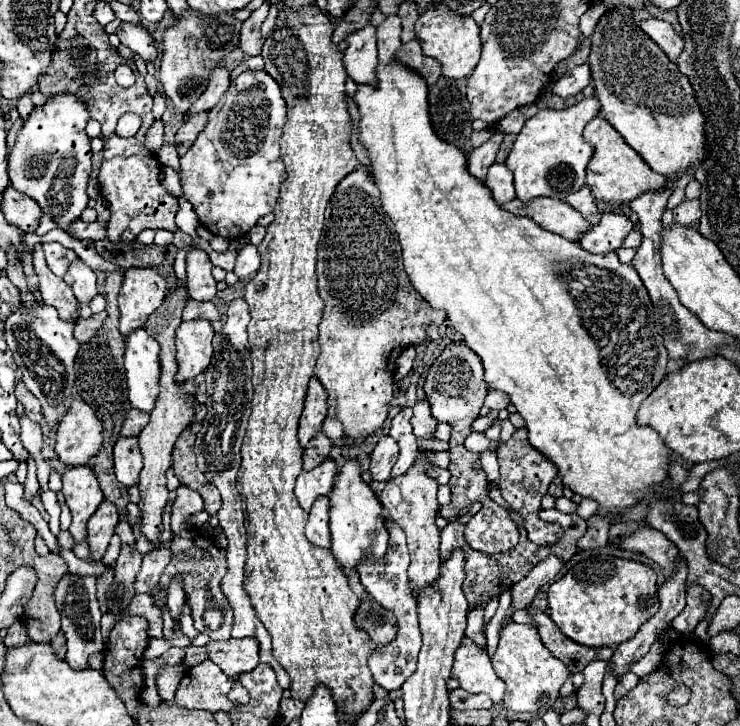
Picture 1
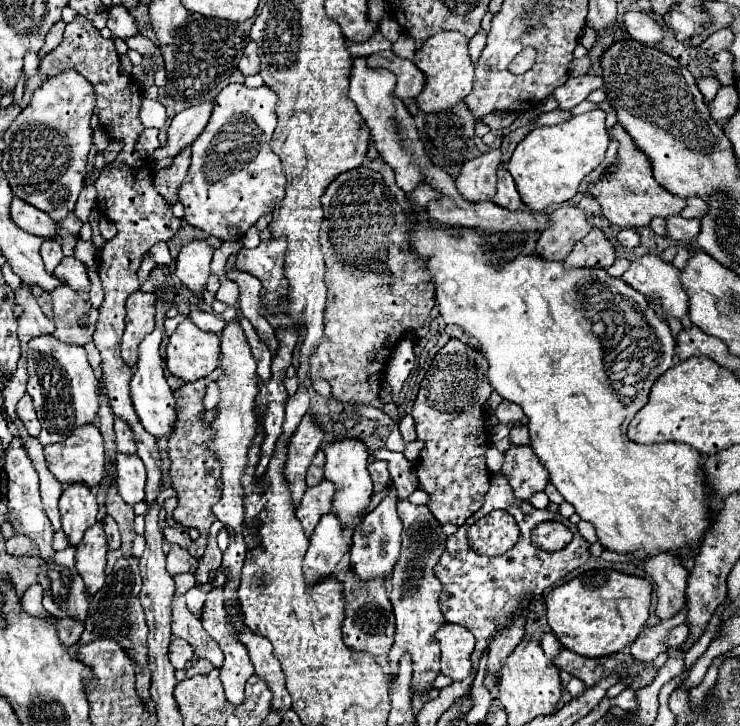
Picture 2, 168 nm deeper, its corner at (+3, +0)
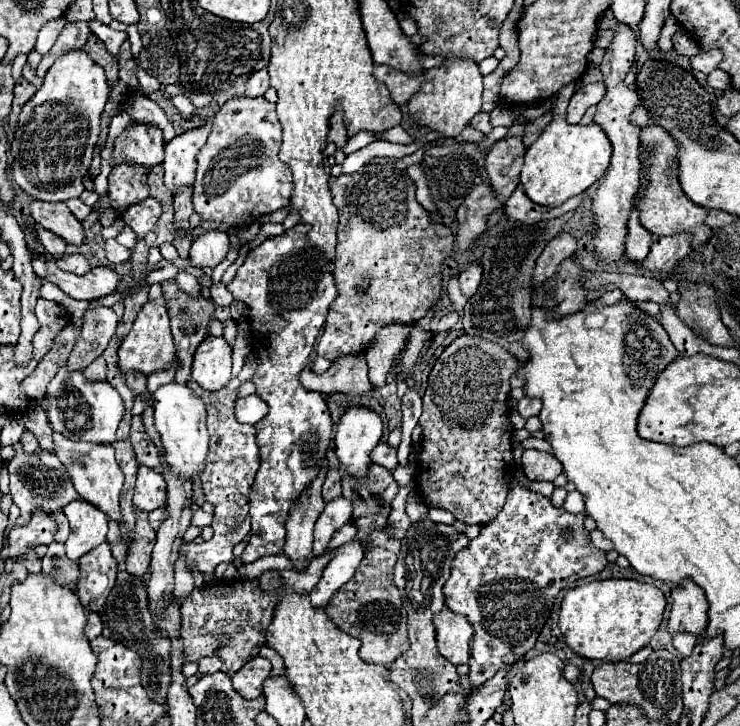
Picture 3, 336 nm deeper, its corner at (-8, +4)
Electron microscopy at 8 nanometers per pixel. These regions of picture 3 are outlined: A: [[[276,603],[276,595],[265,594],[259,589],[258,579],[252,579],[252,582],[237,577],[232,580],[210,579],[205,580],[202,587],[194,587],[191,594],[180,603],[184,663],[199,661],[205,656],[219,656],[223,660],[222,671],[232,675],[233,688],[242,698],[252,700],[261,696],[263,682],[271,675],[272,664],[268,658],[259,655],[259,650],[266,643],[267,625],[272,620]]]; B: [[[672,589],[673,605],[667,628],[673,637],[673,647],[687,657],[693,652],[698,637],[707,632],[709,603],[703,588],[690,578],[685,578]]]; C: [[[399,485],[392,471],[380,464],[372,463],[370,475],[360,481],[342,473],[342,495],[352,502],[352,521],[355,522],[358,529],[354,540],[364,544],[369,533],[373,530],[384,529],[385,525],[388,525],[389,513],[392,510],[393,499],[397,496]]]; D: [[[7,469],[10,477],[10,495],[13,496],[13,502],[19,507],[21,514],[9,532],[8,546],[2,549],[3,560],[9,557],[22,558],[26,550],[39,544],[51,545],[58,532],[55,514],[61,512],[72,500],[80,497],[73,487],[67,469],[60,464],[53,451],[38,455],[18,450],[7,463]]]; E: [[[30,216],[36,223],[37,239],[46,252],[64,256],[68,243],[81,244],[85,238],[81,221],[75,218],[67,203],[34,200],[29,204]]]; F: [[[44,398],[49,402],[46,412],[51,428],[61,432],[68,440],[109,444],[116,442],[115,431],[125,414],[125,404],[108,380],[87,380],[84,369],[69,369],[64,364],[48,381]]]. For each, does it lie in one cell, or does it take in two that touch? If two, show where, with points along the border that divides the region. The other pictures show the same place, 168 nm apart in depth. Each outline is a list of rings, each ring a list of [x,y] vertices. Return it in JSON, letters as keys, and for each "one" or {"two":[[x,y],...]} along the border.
{"A":{"two":[[258,655],[247,659],[231,674]]},"B":{"two":[[672,635],[680,630],[685,630],[692,632],[697,638]]},"C":"one","D":{"two":[[54,514],[50,510],[37,507],[25,523],[15,524]]},"E":{"two":[[36,226],[45,227],[68,242]]},"F":"one"}

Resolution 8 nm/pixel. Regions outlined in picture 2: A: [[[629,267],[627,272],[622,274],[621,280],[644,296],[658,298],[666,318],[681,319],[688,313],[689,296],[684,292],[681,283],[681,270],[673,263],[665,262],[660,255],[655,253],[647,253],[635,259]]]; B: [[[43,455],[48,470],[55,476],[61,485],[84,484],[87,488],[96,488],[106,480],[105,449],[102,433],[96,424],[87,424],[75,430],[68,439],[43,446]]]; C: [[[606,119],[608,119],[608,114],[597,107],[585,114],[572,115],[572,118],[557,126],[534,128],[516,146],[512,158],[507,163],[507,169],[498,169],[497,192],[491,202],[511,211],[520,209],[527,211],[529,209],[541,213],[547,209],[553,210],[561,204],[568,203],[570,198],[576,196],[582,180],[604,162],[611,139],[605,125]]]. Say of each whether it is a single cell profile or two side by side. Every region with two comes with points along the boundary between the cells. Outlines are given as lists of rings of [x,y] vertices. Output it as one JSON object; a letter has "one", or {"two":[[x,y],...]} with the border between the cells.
{"A":"one","B":"one","C":{"two":[[507,169],[506,171],[511,176],[521,201],[527,208]]}}

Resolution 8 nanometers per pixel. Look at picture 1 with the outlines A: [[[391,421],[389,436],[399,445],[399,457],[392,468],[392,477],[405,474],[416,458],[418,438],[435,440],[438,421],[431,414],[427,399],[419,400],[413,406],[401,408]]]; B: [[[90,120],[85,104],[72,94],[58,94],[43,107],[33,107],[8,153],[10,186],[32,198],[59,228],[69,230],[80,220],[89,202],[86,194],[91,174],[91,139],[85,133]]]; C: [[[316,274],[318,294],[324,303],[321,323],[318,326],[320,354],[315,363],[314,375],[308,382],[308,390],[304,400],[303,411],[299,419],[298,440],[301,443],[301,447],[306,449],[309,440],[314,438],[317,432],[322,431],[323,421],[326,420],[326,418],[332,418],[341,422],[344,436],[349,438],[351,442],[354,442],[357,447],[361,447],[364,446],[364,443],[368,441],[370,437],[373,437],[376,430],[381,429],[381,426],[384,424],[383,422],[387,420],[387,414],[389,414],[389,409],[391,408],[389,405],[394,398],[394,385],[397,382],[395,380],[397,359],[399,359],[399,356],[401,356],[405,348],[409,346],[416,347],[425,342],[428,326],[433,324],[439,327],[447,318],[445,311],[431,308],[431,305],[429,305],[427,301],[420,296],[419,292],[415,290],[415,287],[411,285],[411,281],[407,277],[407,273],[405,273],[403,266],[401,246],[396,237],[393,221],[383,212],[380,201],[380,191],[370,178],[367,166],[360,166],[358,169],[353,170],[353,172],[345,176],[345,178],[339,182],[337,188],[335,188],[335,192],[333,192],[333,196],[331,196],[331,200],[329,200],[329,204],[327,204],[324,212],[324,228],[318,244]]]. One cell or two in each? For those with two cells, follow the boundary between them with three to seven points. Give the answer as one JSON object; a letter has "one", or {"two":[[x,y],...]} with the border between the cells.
{"A":{"two":[[412,408],[410,424],[412,426],[412,434],[416,439]]},"B":"one","C":{"two":[[313,375],[327,395],[326,417]]}}

